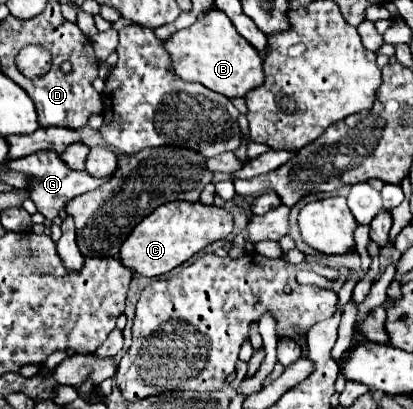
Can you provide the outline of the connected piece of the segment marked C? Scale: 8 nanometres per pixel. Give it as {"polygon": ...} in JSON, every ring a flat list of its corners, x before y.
{"polygon":[[169,202,155,208,143,222,135,226,135,232,131,232,131,236,127,236,123,242,119,260,133,272,155,278,181,266,211,242,227,238,231,230,233,216,225,208,205,206,201,202]]}

